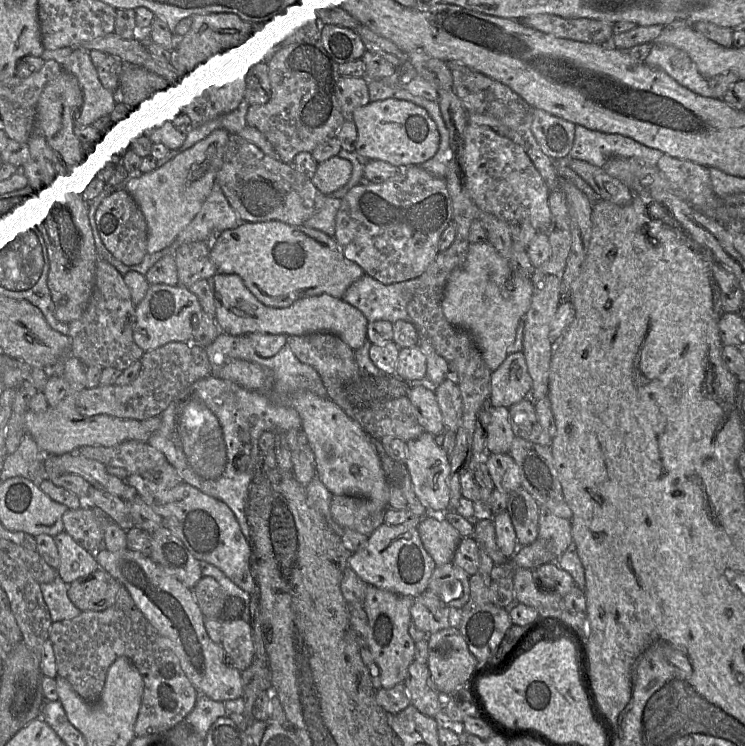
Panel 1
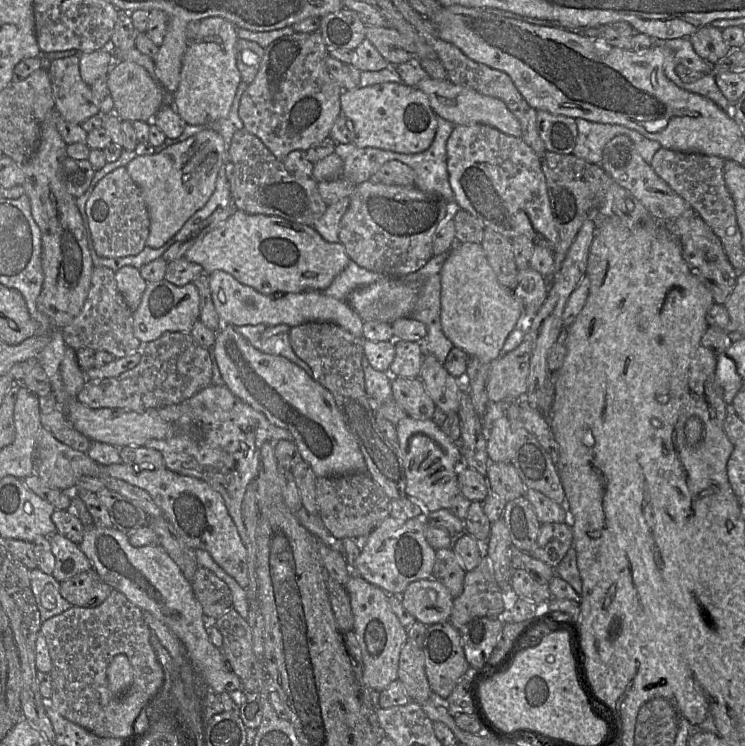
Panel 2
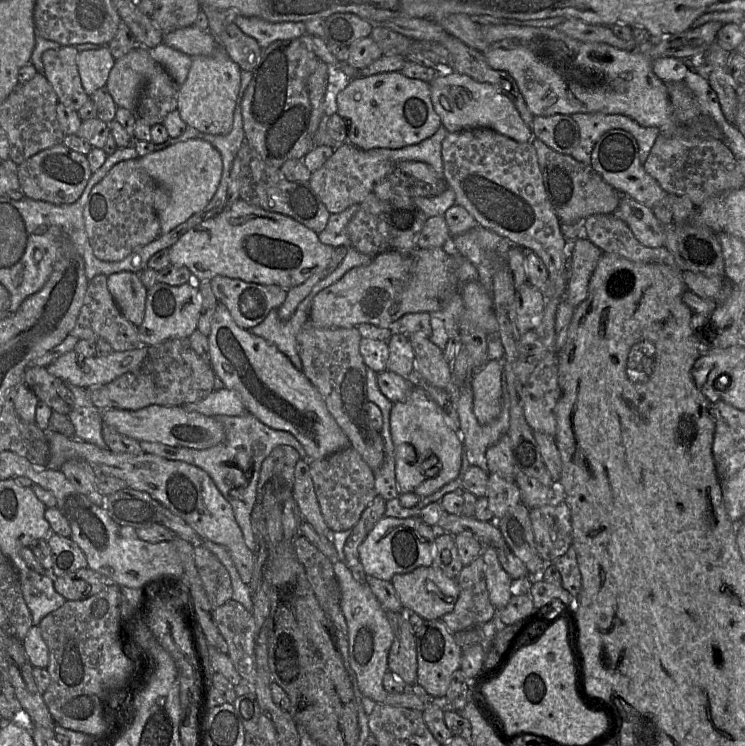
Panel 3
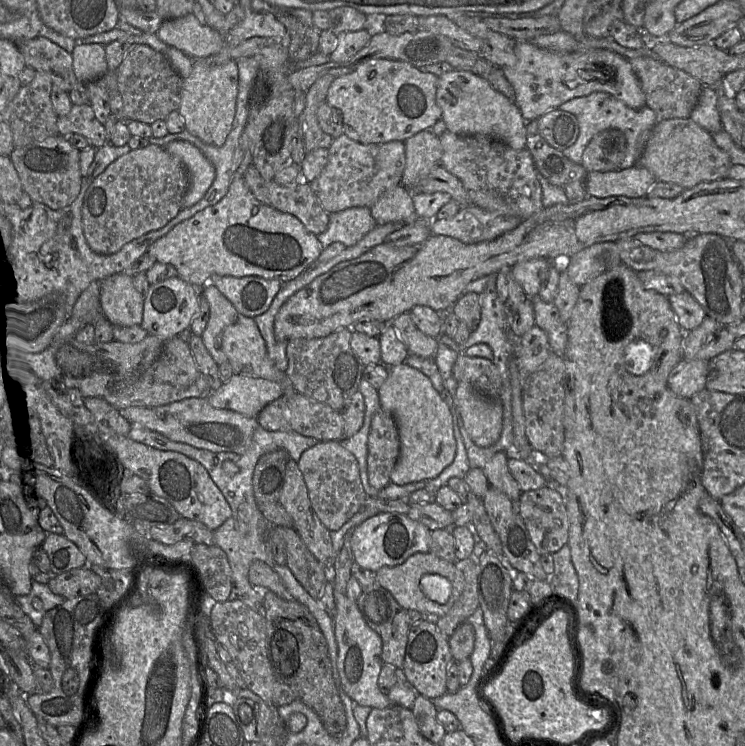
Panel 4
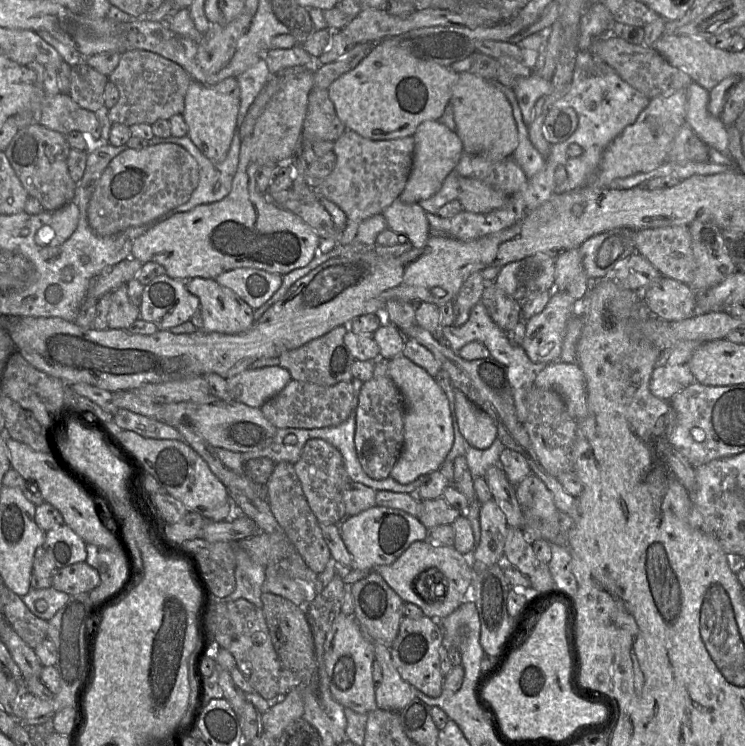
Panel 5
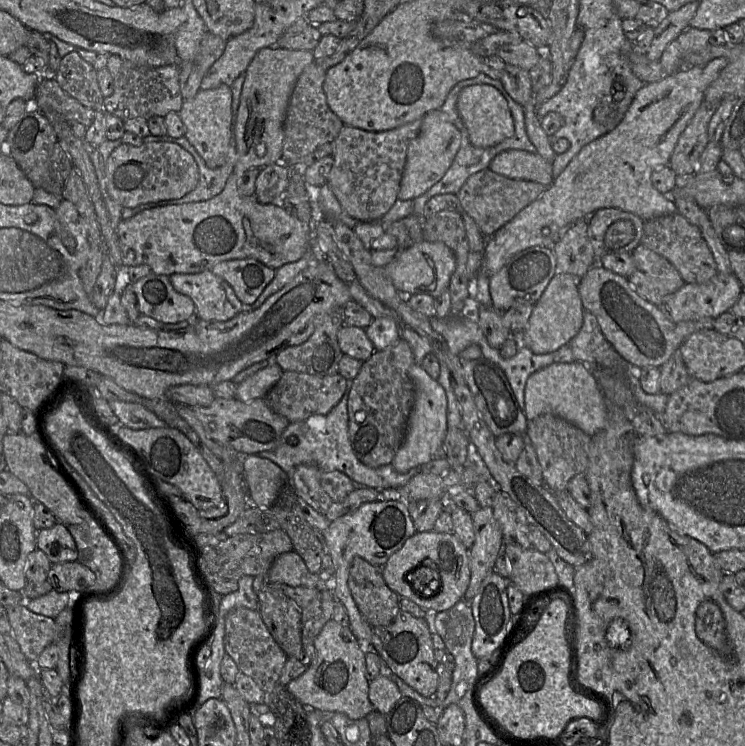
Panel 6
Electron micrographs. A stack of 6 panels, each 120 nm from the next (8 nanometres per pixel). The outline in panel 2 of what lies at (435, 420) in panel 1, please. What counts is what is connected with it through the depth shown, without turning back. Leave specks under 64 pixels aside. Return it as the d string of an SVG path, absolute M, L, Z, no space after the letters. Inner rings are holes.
M392 377L391 388L393 399L408 416L432 419L436 406L419 378Z

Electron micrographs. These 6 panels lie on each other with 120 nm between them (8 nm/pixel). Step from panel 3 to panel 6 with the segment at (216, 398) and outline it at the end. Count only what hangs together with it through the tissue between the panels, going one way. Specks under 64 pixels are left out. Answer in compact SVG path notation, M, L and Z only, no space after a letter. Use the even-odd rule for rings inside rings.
M269 364L267 367L237 384L235 398L243 402L264 398L281 378L283 372L284 371L278 364Z

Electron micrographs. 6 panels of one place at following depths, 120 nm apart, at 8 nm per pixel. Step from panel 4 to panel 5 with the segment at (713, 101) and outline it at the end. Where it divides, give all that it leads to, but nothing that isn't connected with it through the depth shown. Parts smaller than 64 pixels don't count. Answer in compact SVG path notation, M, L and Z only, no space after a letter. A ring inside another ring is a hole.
M696 82L687 90L686 123L710 149L729 155L728 127L708 111L709 91Z

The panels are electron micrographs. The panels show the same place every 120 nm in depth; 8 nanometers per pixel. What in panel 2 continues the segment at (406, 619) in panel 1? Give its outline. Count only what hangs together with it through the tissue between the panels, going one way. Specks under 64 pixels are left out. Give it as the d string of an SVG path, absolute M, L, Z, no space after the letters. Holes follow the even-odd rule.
M352 574L344 587L349 595L354 616L353 631L350 632L356 635L361 647L364 683L370 690L381 692L386 689L392 681L398 680L399 657L404 644L408 640L407 630L402 626L399 619L392 611L387 592L357 574Z

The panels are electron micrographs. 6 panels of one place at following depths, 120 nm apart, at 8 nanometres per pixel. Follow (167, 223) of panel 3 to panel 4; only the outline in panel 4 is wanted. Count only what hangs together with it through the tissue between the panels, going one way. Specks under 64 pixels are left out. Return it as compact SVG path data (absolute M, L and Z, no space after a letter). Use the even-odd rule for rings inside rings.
M173 141L164 147L168 153L178 157L184 164L189 186L182 200L182 209L199 202L211 187L216 173L213 164L196 146L187 141Z

